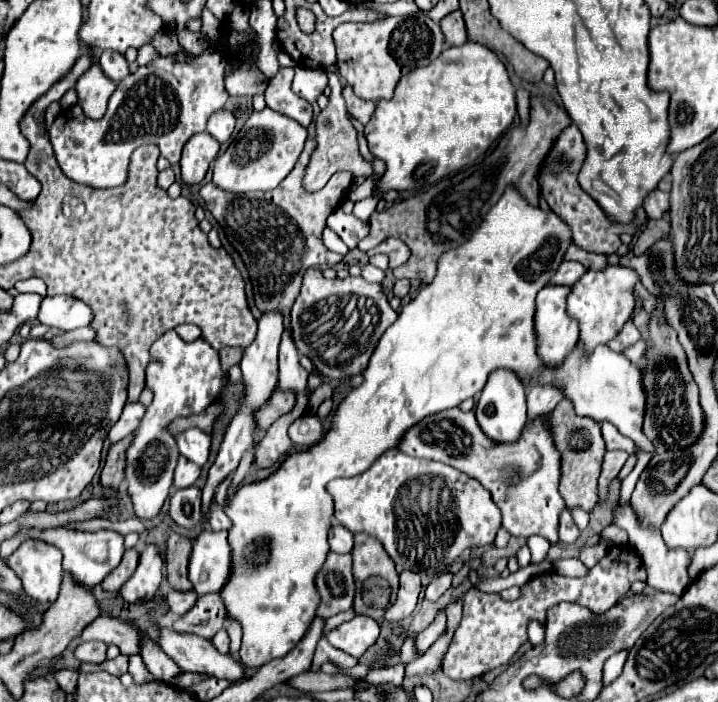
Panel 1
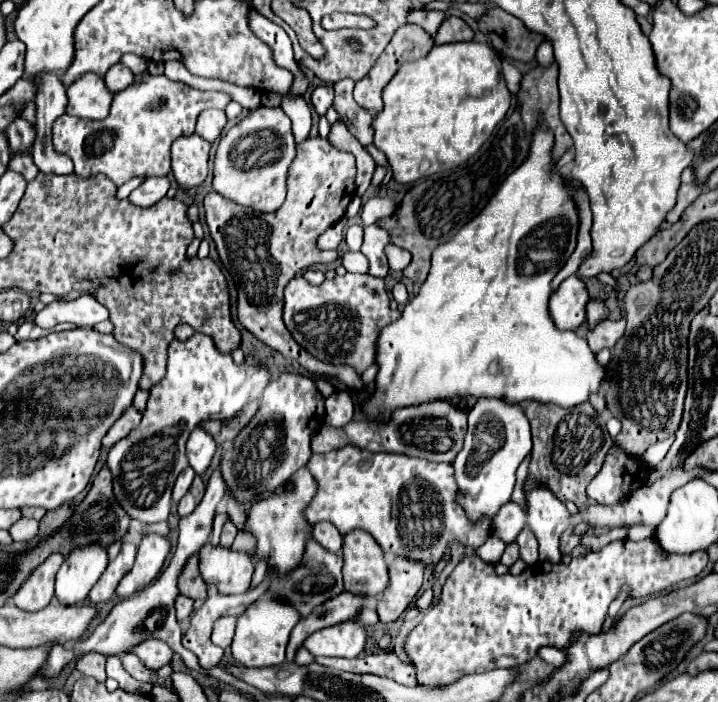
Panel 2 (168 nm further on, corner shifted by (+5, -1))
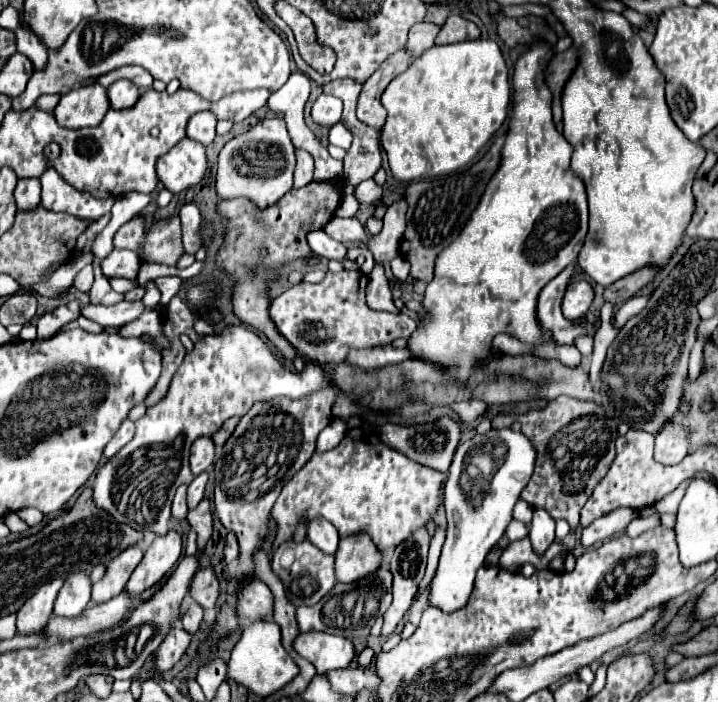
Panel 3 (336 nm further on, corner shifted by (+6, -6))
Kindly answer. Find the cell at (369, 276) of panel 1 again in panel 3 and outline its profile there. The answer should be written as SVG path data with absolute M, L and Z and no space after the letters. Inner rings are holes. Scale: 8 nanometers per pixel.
M315 230L309 234L309 246L313 250L313 254L327 258L327 260L339 260L343 264L345 270L359 270L357 260L347 258L347 248L341 242L335 242L333 238L329 238L323 230Z

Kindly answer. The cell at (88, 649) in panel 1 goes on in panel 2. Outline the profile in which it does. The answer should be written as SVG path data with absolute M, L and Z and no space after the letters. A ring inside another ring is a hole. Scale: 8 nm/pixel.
M88 653L80 657L76 669L88 677L94 677L96 681L106 681L106 657L100 653Z

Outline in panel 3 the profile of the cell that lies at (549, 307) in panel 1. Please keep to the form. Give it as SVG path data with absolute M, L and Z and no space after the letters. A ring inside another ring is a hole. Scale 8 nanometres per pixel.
M573 280L567 286L567 292L565 292L565 298L563 298L563 304L561 304L563 316L571 322L583 318L587 314L591 302L593 302L593 288L589 286L589 282Z

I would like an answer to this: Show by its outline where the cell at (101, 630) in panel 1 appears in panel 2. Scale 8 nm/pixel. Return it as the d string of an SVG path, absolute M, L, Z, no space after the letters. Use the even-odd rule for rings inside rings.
M148 639L142 645L136 645L136 649L132 649L132 653L136 653L152 669L160 669L160 667L168 665L174 657L172 647L168 647L168 643L164 643L160 639Z

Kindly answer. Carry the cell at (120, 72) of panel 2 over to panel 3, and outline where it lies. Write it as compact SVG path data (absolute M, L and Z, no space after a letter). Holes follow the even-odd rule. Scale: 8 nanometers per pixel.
M117 80L107 88L107 94L109 94L111 108L115 108L115 110L121 108L123 110L123 108L129 108L137 102L139 88L129 80Z

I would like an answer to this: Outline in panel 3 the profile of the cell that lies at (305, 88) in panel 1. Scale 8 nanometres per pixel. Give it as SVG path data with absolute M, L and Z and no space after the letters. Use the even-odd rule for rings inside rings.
M321 94L313 104L313 120L321 126L333 126L341 120L341 108L343 104L339 98L331 98L327 94Z

